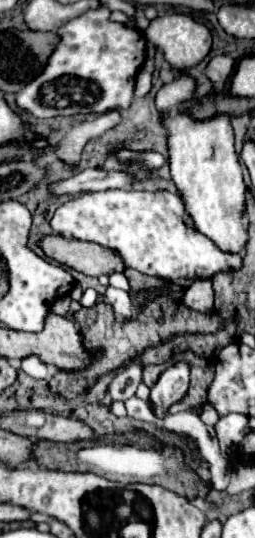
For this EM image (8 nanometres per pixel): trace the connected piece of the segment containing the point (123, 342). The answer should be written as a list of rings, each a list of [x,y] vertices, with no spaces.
[[[157,296],[155,300],[151,300],[139,314],[137,318],[123,322],[119,318],[115,318],[113,308],[105,302],[99,302],[93,308],[81,308],[79,312],[75,312],[75,322],[83,324],[81,326],[81,334],[85,338],[87,348],[101,348],[103,354],[97,356],[93,360],[93,364],[81,372],[57,372],[51,382],[49,388],[53,394],[59,394],[63,398],[83,398],[83,394],[103,376],[121,368],[127,368],[131,362],[135,362],[139,358],[139,354],[151,346],[161,346],[161,342],[165,342],[167,338],[173,338],[177,334],[215,334],[217,330],[221,330],[225,326],[223,318],[219,318],[219,314],[211,312],[211,314],[201,314],[195,312],[187,306],[183,306],[181,302],[173,302],[167,296]]]

